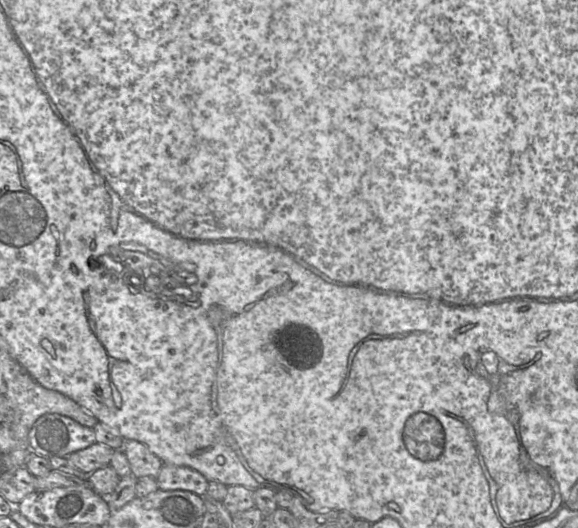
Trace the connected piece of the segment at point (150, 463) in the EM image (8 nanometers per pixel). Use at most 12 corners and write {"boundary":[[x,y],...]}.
{"boundary":[[125,440],[131,473],[156,478],[163,461],[144,443]]}

